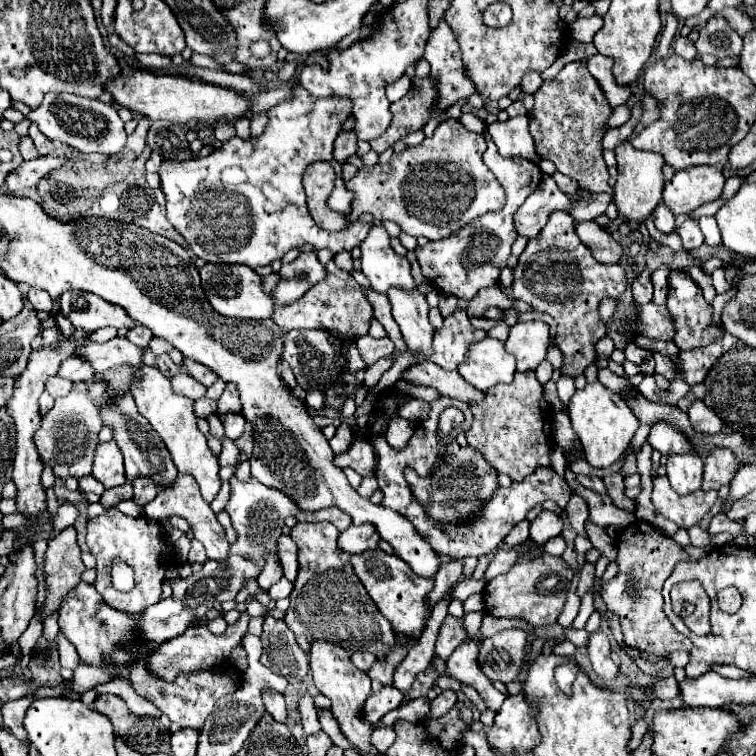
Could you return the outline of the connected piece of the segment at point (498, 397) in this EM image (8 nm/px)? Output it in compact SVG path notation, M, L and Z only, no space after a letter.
M535 371L515 373L513 383L495 385L485 393L481 405L471 405L473 425L465 433L467 443L481 451L483 457L513 481L523 481L537 467L551 467L551 425L543 415L543 409L551 409L543 399L543 385L537 381Z

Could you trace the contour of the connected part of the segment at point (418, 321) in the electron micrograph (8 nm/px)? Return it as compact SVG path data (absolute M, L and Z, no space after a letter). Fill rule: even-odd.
M389 289L387 299L393 307L393 317L401 327L403 339L407 341L411 351L423 353L427 359L431 357L431 341L433 341L433 327L427 319L429 305L425 295L417 289L403 291L403 289Z

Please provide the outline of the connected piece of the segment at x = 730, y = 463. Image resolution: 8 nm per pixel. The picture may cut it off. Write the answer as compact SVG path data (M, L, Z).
M713 449L709 455L701 455L705 463L703 473L703 489L719 489L721 485L729 485L733 475L737 473L735 455L729 449Z

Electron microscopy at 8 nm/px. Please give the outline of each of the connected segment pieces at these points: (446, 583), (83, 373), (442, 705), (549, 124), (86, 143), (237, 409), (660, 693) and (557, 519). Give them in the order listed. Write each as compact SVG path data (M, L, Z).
M455 559L449 565L441 565L441 569L437 571L437 577L433 579L435 585L433 585L433 589L431 589L429 597L427 597L429 607L433 607L449 591L449 587L459 581L461 571L463 571L463 559Z
M69 357L61 363L61 369L57 371L57 377L61 379L69 379L69 381L89 381L93 377L93 369L87 361L79 359L79 357Z
M451 689L443 691L441 695L437 695L431 701L431 713L429 713L429 717L443 717L455 705L455 701L457 701L457 695Z
M575 61L565 65L559 75L553 81L545 81L541 85L541 89L535 95L535 107L529 115L531 123L529 123L529 131L533 135L537 153L543 159L549 159L557 165L557 171L565 173L567 177L575 179L579 183L581 189L589 189L591 193L609 193L613 195L613 189L609 187L607 179L607 165L603 161L603 147L601 147L601 139L605 133L605 121L611 115L611 107L607 105L607 99L601 91L601 87L597 85L597 81L593 81L593 75L585 69L585 61Z
M47 93L41 107L29 113L29 119L35 121L41 133L51 141L71 145L85 153L115 155L127 143L127 133L123 129L123 121L117 115L117 109L111 103L103 103L99 99L77 97L71 93Z
M227 383L221 399L219 399L219 413L241 413L241 401L237 393L237 385Z
M665 677L665 679L659 679L655 683L655 699L675 699L679 693L677 693L677 681L675 677Z
M543 511L535 521L531 521L531 539L545 543L547 539L559 535L563 529L563 519L555 511Z

